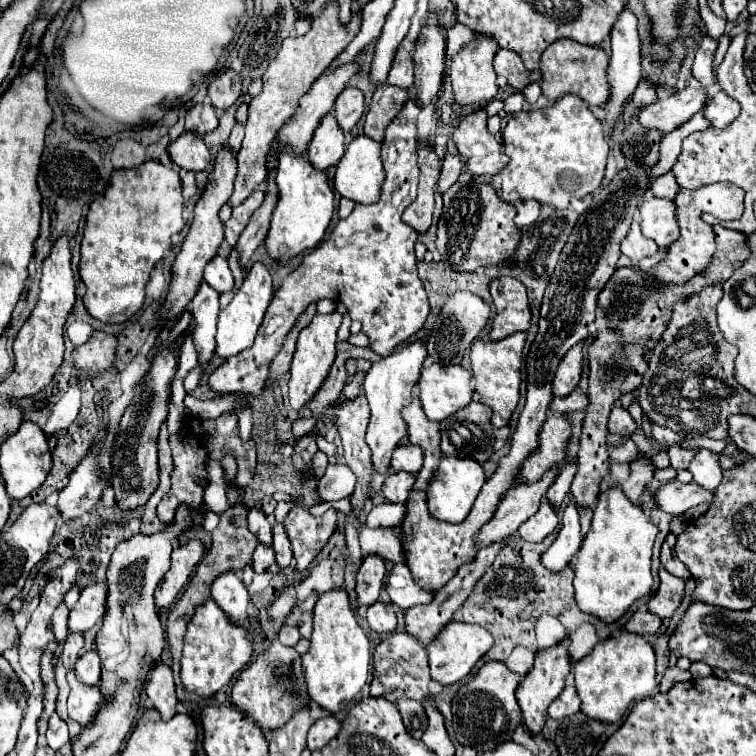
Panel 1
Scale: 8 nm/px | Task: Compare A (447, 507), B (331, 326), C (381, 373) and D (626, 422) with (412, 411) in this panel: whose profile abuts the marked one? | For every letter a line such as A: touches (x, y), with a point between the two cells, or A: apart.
A: touches (434, 472)
B: apart
C: touches (403, 417)
D: apart

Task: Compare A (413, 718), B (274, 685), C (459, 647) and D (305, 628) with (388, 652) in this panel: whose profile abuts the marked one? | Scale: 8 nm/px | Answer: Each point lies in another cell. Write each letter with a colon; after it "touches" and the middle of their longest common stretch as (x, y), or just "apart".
A: touches (409, 698)
B: apart
C: touches (428, 663)
D: apart

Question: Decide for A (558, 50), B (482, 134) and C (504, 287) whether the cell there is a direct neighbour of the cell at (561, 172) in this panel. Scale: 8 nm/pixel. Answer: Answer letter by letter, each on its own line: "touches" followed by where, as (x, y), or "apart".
A: touches (573, 94)
B: touches (501, 143)
C: apart

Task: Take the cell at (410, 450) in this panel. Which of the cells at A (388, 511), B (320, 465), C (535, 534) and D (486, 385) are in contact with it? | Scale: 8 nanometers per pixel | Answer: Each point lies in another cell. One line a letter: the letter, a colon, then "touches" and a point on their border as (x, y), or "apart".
A: apart
B: apart
C: apart
D: apart

